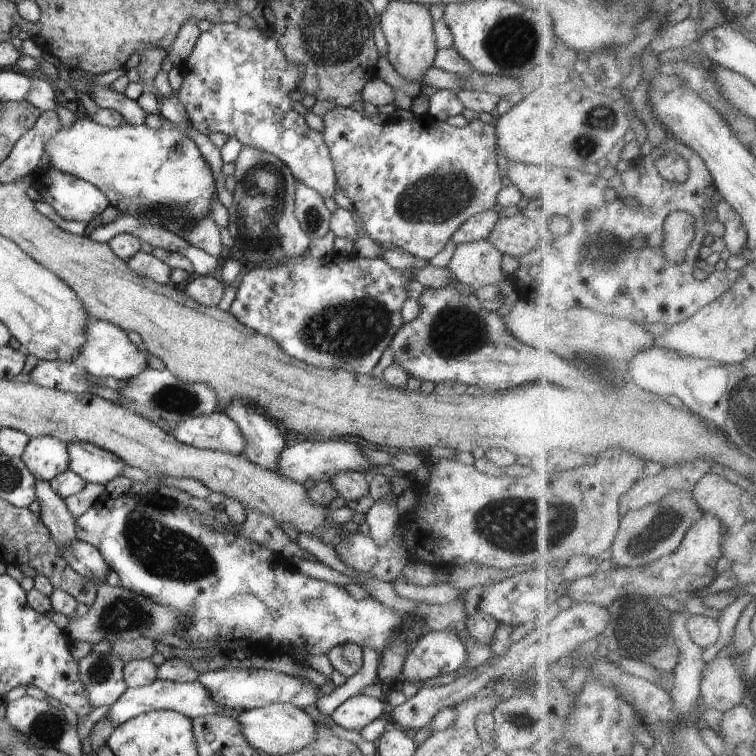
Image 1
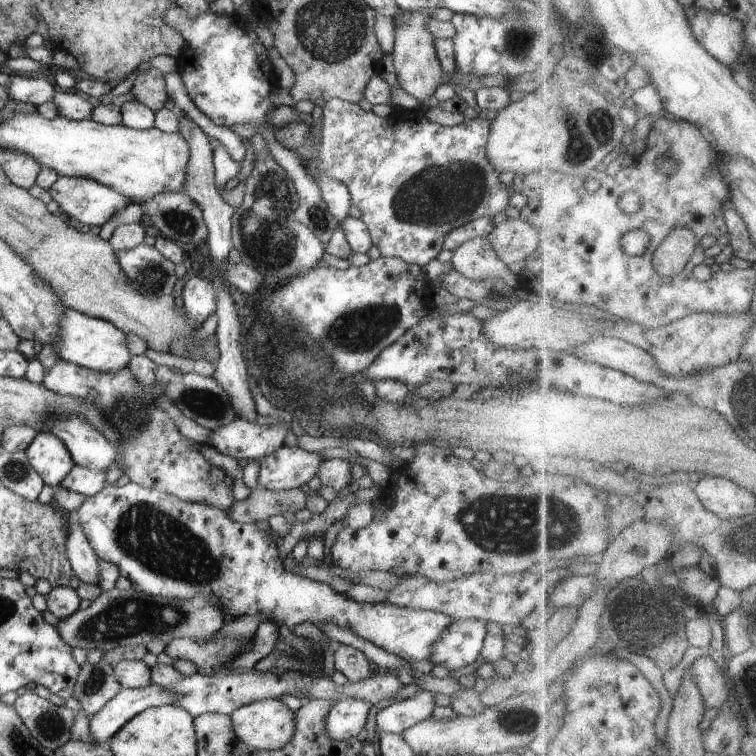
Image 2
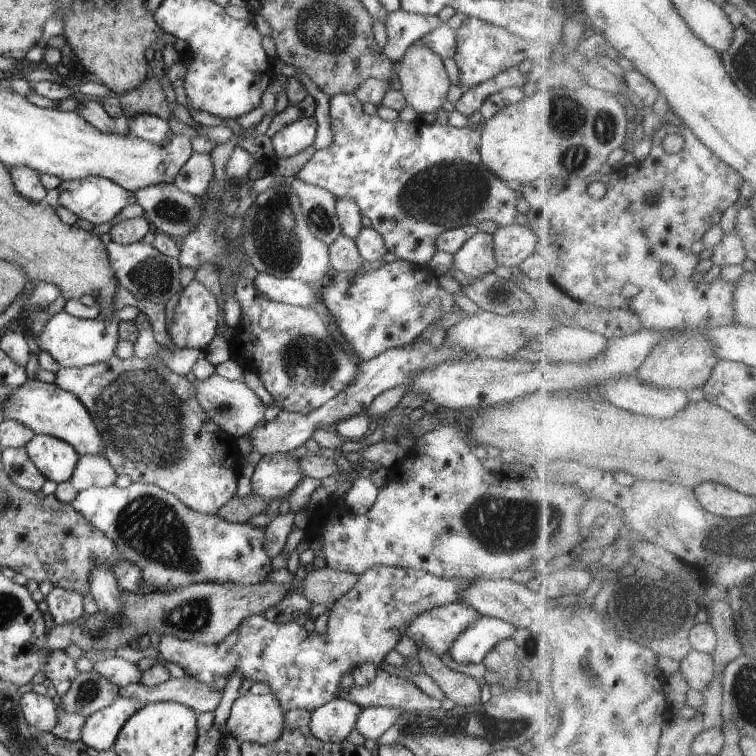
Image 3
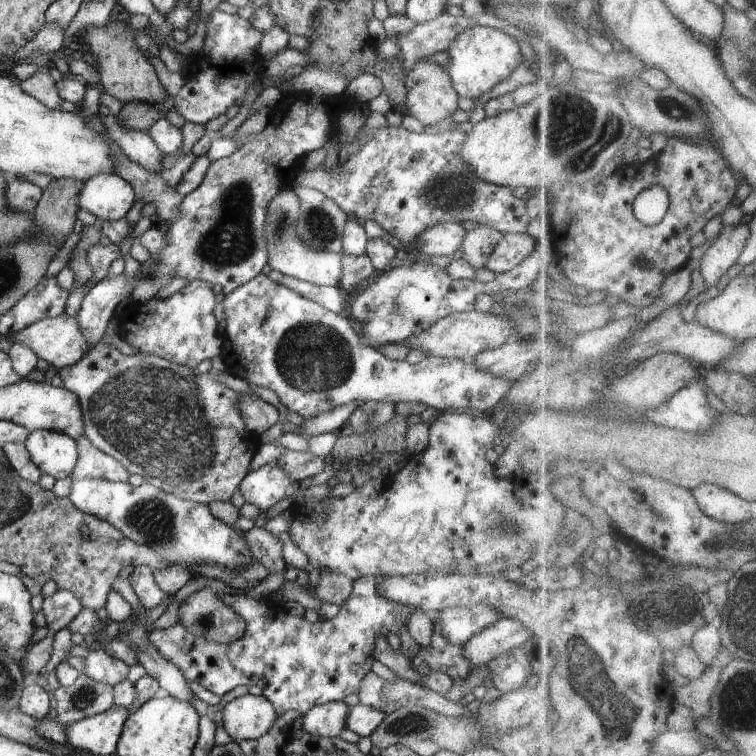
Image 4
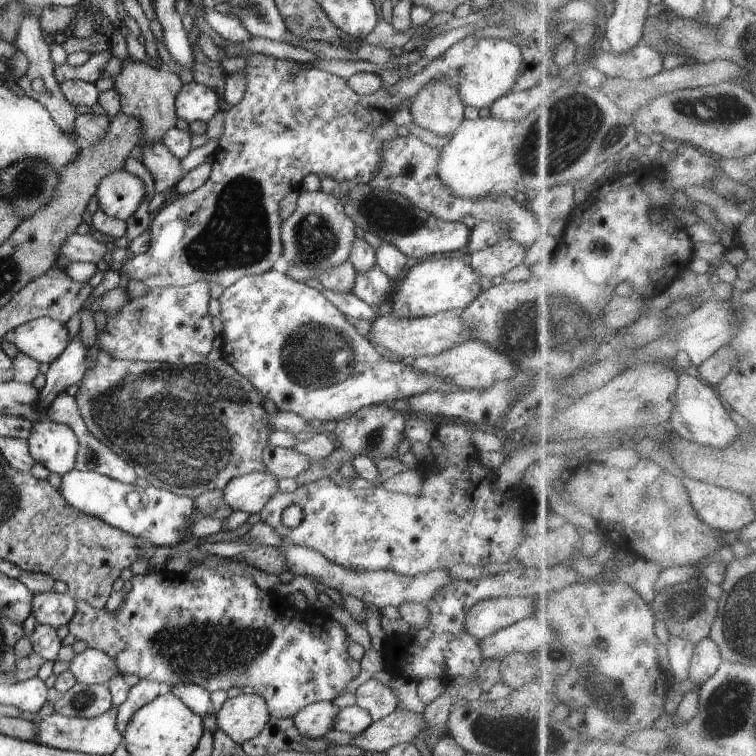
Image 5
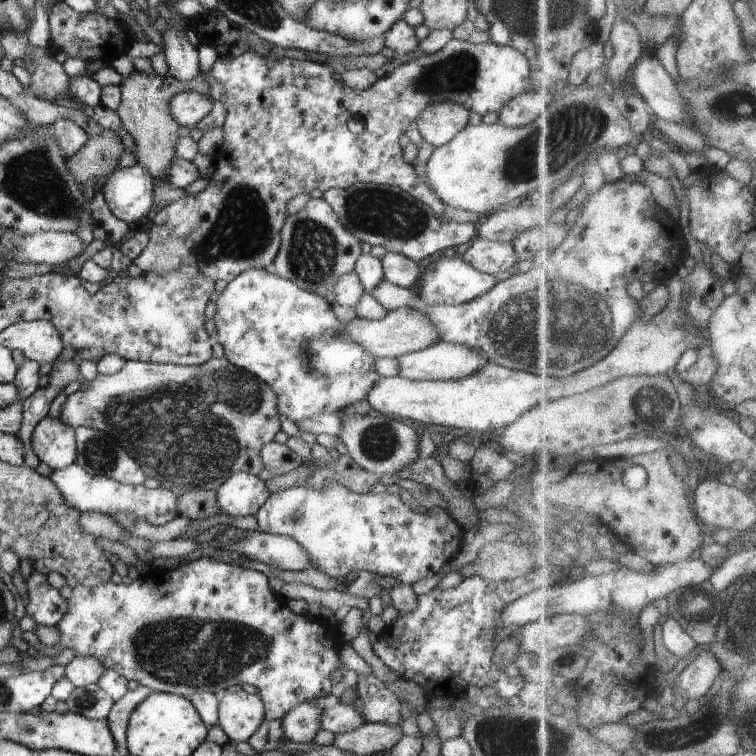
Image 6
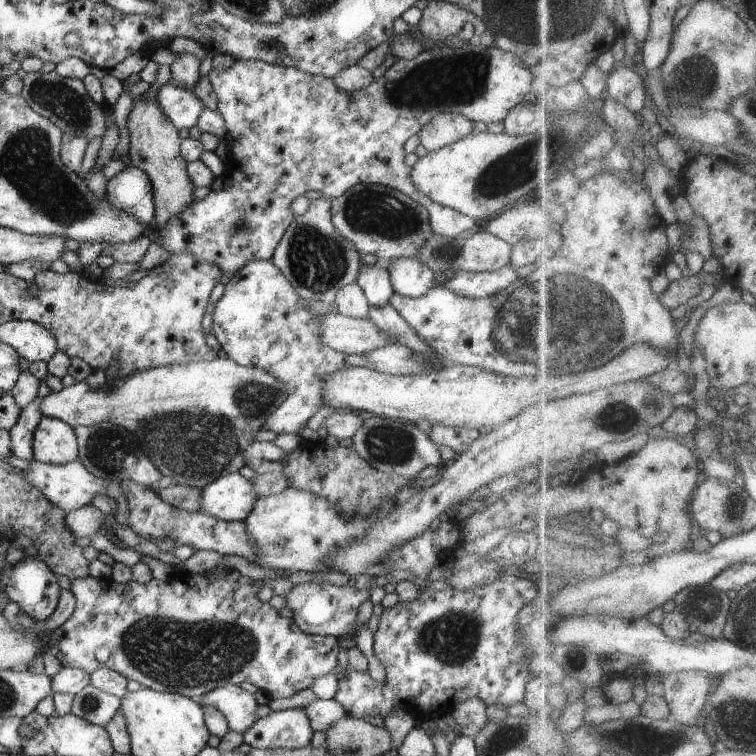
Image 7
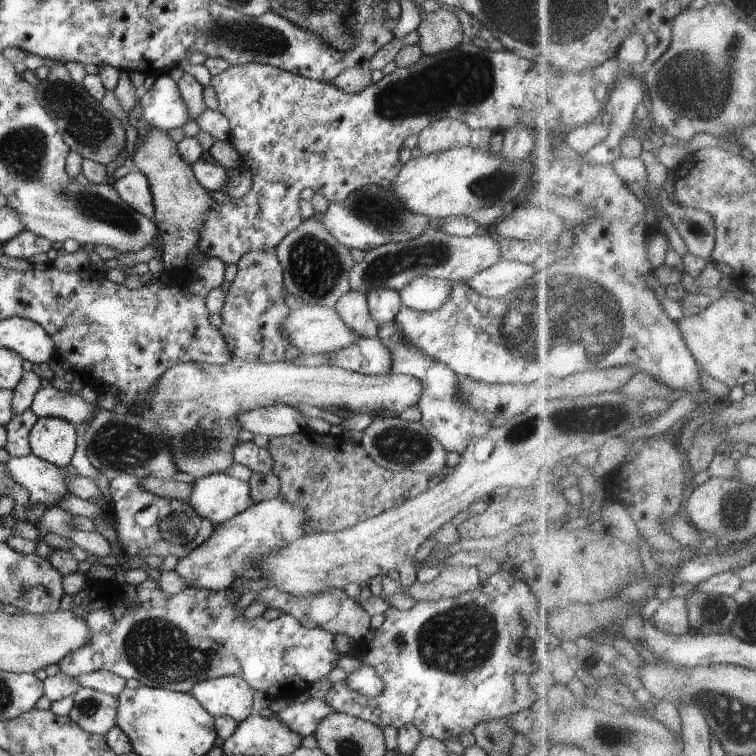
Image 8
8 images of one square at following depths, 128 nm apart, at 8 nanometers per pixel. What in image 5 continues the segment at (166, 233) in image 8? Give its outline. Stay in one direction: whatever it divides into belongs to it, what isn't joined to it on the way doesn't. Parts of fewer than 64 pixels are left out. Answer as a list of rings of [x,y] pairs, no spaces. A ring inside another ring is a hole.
[[[131,56],[122,60],[121,71],[113,79],[114,89],[120,96],[121,112],[128,114],[130,118],[136,118],[142,124],[143,144],[152,146],[156,142],[162,143],[166,132],[176,127],[178,118],[175,112],[175,98],[182,88],[183,79],[166,67],[154,68]]]

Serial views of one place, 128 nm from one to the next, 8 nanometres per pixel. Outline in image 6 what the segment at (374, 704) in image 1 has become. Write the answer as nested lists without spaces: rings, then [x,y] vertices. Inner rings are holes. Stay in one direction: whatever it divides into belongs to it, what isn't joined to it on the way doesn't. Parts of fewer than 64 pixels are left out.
[[[305,702],[293,708],[282,718],[284,738],[290,742],[312,742],[320,730],[320,706]]]

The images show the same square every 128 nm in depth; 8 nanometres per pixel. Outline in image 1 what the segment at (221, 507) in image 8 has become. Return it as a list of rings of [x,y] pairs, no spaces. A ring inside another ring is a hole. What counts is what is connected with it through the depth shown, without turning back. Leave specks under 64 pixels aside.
[[[338,438],[328,441],[305,440],[299,444],[284,447],[278,456],[277,473],[302,485],[306,480],[314,480],[316,483],[329,481],[338,472],[359,472],[364,475],[373,467],[365,457],[364,449],[362,446],[358,447],[356,443],[344,442]]]

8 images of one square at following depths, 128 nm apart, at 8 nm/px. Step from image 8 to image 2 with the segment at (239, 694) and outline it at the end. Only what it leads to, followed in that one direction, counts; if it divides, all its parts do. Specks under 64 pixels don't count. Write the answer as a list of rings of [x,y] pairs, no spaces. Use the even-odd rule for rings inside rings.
[[[263,700],[236,708],[229,716],[236,736],[253,750],[277,751],[290,744],[296,732],[296,714],[282,700]]]

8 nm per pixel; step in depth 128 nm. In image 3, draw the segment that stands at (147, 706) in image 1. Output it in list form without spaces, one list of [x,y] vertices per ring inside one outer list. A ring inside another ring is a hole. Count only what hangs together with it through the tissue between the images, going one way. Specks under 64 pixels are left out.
[[[118,695],[110,706],[86,717],[80,741],[98,751],[112,749],[122,726],[143,706],[134,698]]]

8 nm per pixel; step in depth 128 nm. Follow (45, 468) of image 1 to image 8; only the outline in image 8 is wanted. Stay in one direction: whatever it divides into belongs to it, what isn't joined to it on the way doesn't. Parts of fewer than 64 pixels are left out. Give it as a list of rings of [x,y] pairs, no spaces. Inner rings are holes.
[[[38,417],[29,433],[31,454],[37,458],[68,468],[76,448],[77,433],[70,422],[55,417]]]

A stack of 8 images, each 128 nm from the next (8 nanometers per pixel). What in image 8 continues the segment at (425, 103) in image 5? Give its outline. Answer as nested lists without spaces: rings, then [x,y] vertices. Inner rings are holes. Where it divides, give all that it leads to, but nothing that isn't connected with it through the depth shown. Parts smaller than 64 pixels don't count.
[[[442,118],[419,133],[418,148],[423,155],[470,145],[471,129],[464,122]]]

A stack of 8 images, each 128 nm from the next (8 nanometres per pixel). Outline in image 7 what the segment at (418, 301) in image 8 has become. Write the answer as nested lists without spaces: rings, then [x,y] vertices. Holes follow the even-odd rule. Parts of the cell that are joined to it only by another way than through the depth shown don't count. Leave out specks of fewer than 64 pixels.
[[[410,257],[390,260],[388,276],[395,292],[408,298],[422,298],[439,284],[439,276],[424,262]]]

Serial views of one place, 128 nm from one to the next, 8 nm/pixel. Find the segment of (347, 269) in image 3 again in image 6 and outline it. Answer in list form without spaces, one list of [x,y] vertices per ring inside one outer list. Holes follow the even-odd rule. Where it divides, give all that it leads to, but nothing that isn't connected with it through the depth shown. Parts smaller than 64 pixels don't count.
[[[635,180],[607,182],[590,195],[588,202],[584,202],[582,212],[577,209],[570,211],[567,217],[570,238],[565,239],[551,254],[539,253],[536,270],[530,270],[528,274],[528,269],[521,267],[517,274],[494,284],[486,294],[470,302],[446,306],[428,304],[415,288],[402,288],[388,280],[380,282],[380,286],[368,294],[386,310],[408,308],[426,314],[438,330],[441,342],[478,350],[486,362],[542,376],[569,377],[580,374],[580,371],[612,354],[634,322],[646,319],[642,304],[628,292],[628,286],[632,282],[638,282],[643,288],[667,285],[678,275],[678,270],[689,256],[682,226],[677,225],[678,219],[673,213],[662,208],[655,193],[649,186]]]

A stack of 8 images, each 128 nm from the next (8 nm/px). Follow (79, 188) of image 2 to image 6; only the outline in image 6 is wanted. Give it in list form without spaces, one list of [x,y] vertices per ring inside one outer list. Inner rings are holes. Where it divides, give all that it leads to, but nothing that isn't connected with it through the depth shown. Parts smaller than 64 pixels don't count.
[[[138,162],[132,167],[118,167],[107,181],[100,186],[104,200],[108,203],[110,212],[121,221],[136,228],[154,206],[154,179],[143,165]]]

